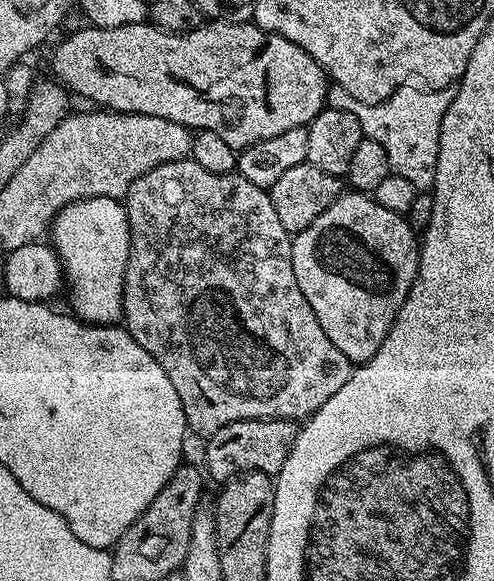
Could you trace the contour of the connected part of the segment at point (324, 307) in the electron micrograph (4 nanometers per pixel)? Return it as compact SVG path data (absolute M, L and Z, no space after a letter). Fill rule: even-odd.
M343 192L309 228L291 239L293 276L297 276L297 288L309 300L317 324L325 328L325 336L333 340L337 352L346 356L352 364L368 362L381 348L385 336L391 331L397 312L409 296L409 288L419 271L419 248L421 242L417 231L404 215L381 208L377 200L367 192Z

